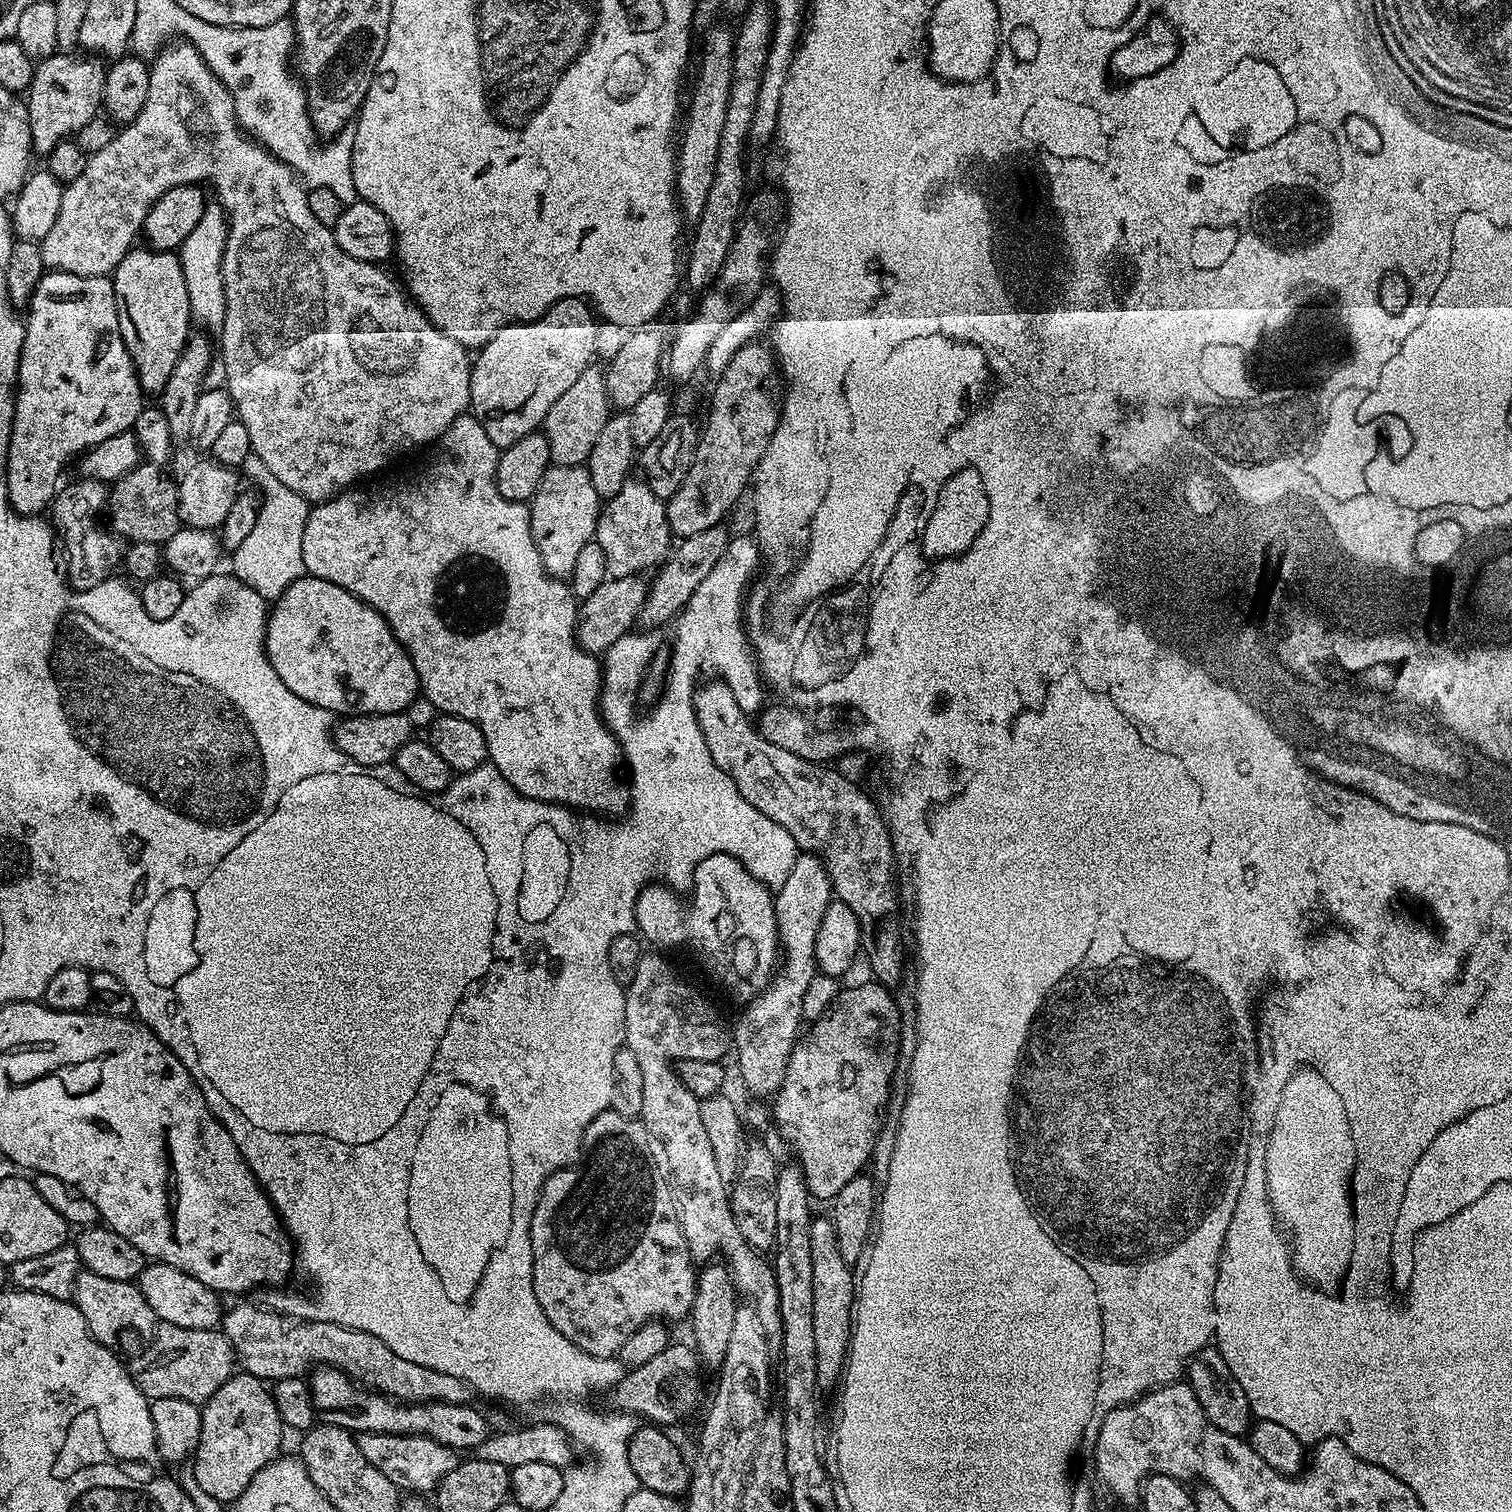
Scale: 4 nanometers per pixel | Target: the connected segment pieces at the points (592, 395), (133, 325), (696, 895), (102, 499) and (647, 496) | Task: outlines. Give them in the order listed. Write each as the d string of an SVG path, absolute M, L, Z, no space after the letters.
M589 366L582 378L578 378L578 382L574 382L574 386L570 386L554 406L550 406L550 414L546 414L542 431L548 439L552 464L583 465L590 450L594 450L594 442L598 442L598 434L602 434L602 426L606 426L610 415L608 381L605 369L596 367Z
M147 246L133 247L126 258L122 258L111 281L118 306L118 326L136 368L140 387L145 393L158 394L166 386L174 366L178 366L178 358L190 335L188 327L194 324L186 274L179 255L158 252Z
M714 855L706 858L697 866L696 873L692 876L692 887L690 889L690 897L692 901L688 905L684 905L679 895L673 889L667 886L649 886L641 892L638 902L636 903L636 928L639 935L645 941L649 940L652 944L657 944L657 949L668 950L664 948L676 948L679 944L685 944L692 952L700 955L700 960L704 963L704 968L717 980L720 984L725 984L741 1002L752 1000L764 989L764 987L772 982L773 975L778 967L778 949L780 946L780 935L778 934L778 926L776 925L776 901L773 893L758 878L754 878L754 874L750 874L746 870L746 866L740 860L735 860L732 856Z
M75 479L74 484L68 484L59 489L56 499L50 505L51 519L55 531L62 541L62 552L68 555L66 560L66 580L73 589L85 592L103 584L113 575L116 567L122 564L121 541L107 527L104 528L96 519L105 515L108 507L110 488L107 483L96 480Z
M629 478L622 490L618 490L618 494L603 505L596 523L594 540L602 546L604 565L608 568L609 577L640 576L647 568L655 569L669 555L674 540L668 529L665 501L659 500L643 479Z

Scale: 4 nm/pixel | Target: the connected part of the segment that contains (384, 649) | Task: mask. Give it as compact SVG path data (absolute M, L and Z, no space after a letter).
M307 574L301 576L299 580L294 581L280 595L279 600L271 605L268 628L265 630L265 652L268 660L274 666L278 678L282 678L282 682L286 682L286 686L290 686L290 690L294 690L294 694L298 694L298 698L302 698L308 704L322 706L326 711L340 718L404 712L410 708L420 692L420 679L414 668L414 662L408 657L408 651L398 642L398 638L392 632L391 626L386 622L386 618L382 618L382 614L378 614L378 610L374 610L371 606L365 604L364 601L359 600L354 594L342 590L342 586L334 586L334 582L326 582L317 576Z

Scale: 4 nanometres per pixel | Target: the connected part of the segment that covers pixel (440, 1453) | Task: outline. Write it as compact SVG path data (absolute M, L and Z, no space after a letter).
M361 1432L356 1436L356 1445L362 1454L366 1454L366 1462L370 1462L374 1470L382 1470L382 1474L386 1474L386 1478L390 1478L396 1488L408 1494L435 1493L442 1478L446 1478L446 1474L450 1474L450 1470L454 1470L458 1463L457 1449L434 1442L434 1438L429 1436Z

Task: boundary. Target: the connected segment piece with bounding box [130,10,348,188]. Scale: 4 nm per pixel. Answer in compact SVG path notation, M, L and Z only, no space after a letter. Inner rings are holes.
M172 10L168 20L156 22L156 40L152 36L146 36L146 40L138 40L138 44L131 44L130 48L141 58L152 58L173 38L183 38L187 43L193 44L210 70L230 90L236 103L238 122L257 144L263 144L283 164L289 164L293 172L303 174L306 180L320 180L320 184L336 184L336 188L340 188L336 172L344 168L348 144L344 144L344 140L333 139L327 147L316 148L318 133L308 117L308 98L304 95L303 84L290 67L290 24L291 19L285 18L261 28L214 26L214 22L202 22L202 18L194 18L194 14L186 10ZM328 156L336 160L336 172L332 172ZM324 164L328 164L328 172L320 172Z

